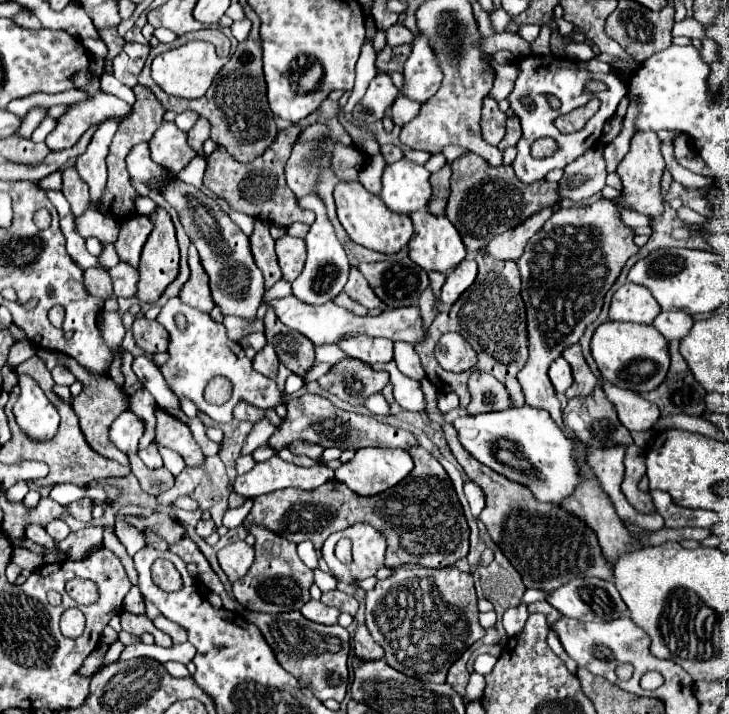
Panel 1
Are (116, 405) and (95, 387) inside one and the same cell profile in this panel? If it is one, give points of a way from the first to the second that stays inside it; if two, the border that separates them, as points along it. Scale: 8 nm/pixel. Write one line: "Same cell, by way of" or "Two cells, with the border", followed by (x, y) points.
Same cell, by way of (103, 398)

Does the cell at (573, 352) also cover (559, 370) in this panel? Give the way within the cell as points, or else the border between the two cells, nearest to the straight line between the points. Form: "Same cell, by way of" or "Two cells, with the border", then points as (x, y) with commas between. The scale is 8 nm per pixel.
Two cells, with the border (562, 355), (569, 363), (573, 375), (573, 383), (566, 393)

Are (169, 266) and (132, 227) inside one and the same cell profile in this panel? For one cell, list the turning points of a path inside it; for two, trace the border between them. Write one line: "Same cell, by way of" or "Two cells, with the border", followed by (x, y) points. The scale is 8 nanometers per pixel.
Two cells, with the border (138, 267), (143, 246), (154, 228), (150, 216)

